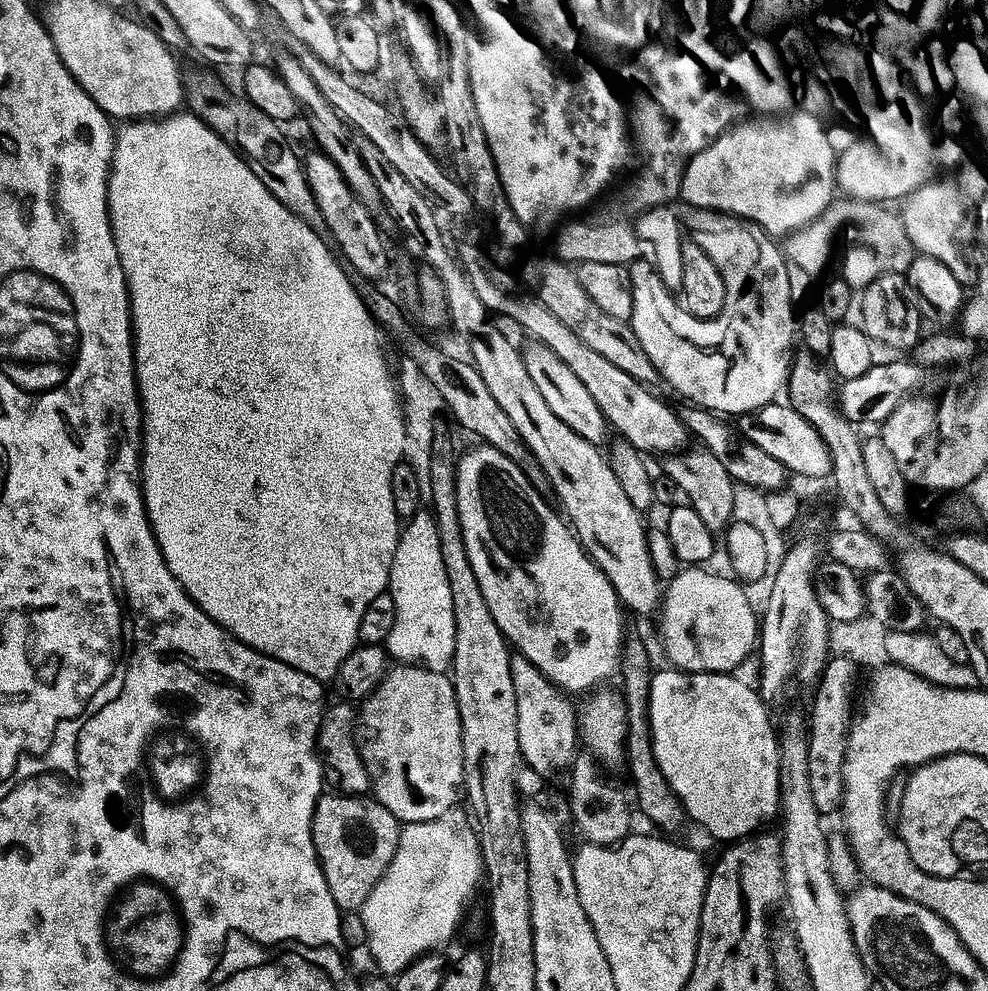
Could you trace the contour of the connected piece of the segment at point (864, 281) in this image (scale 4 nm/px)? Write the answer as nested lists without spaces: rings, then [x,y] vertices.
[[[841,199],[828,207],[822,218],[800,231],[799,271],[803,275],[820,276],[833,260],[840,267],[839,279],[853,290],[863,290],[889,274],[907,273],[913,259],[912,240],[903,222],[892,210],[879,204],[857,204]]]

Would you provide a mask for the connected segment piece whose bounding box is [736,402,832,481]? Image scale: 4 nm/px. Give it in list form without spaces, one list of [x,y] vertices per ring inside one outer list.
[[[773,402],[759,412],[737,417],[736,424],[747,443],[755,445],[768,457],[774,458],[793,475],[814,478],[819,481],[832,476],[832,460],[829,448],[804,417],[794,407]]]

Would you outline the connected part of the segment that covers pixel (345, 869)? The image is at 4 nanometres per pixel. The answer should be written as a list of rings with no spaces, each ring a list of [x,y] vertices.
[[[325,794],[316,803],[312,837],[334,902],[341,913],[356,914],[394,862],[402,825],[375,798],[335,795]]]

